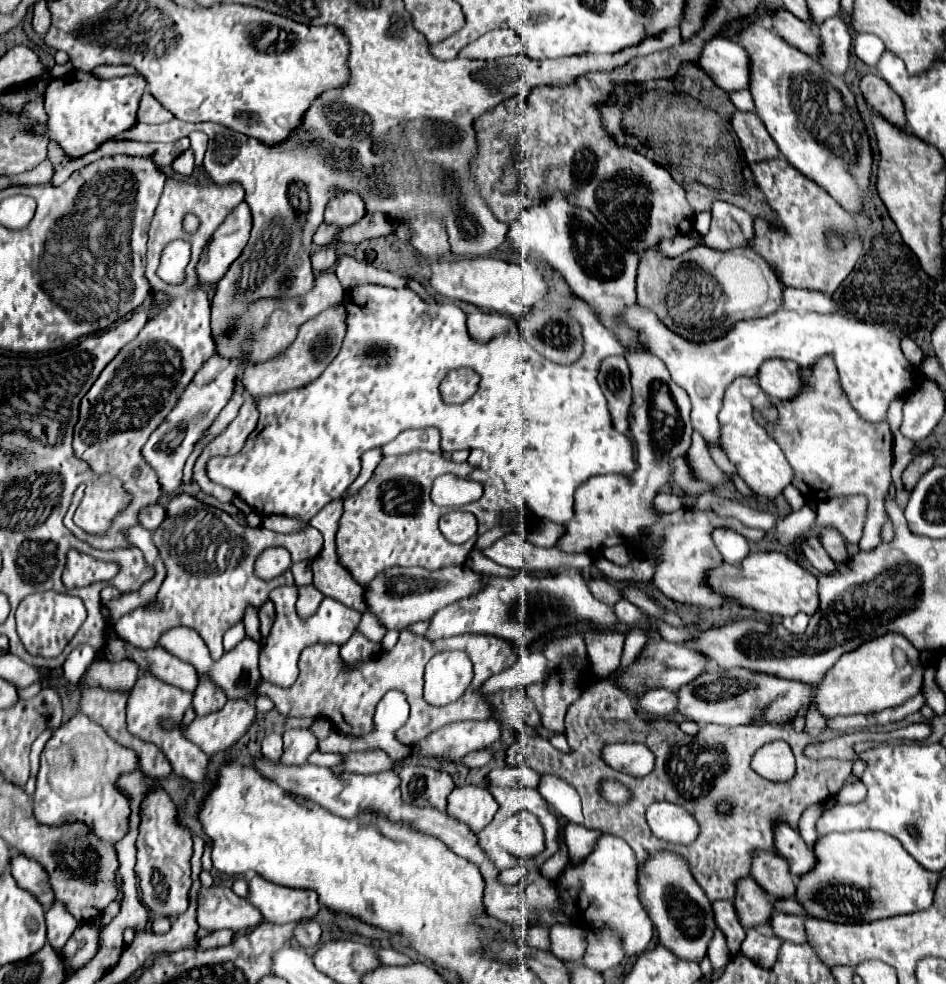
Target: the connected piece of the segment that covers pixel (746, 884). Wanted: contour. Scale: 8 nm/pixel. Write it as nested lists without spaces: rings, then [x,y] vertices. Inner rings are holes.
[[[745,878],[737,886],[737,896],[735,896],[735,910],[739,914],[739,920],[745,928],[755,928],[755,926],[765,926],[769,924],[775,906],[767,898],[765,890],[753,880]]]

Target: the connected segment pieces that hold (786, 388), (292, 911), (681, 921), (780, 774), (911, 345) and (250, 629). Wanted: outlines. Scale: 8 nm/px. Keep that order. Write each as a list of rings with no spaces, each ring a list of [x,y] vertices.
[[[767,360],[761,366],[757,380],[773,400],[789,400],[803,390],[801,368],[791,360]]]
[[[253,876],[249,882],[249,900],[257,906],[267,922],[287,924],[303,918],[313,918],[319,910],[317,892],[277,886]]]
[[[655,852],[645,860],[645,864],[637,866],[639,876],[639,900],[651,916],[659,940],[667,946],[675,956],[685,960],[701,962],[707,954],[707,944],[715,930],[711,900],[701,892],[697,880],[689,872],[689,864],[685,864],[683,856],[675,852]]]
[[[774,741],[762,746],[754,754],[751,767],[771,781],[786,782],[796,773],[794,754],[785,741]]]
[[[904,336],[901,339],[900,343],[902,352],[905,352],[905,356],[909,358],[909,362],[911,362],[912,366],[915,366],[915,372],[917,372],[917,384],[920,385],[923,383],[926,378],[921,370],[921,360],[923,360],[923,352],[920,346],[909,336]]]
[[[247,608],[247,614],[245,614],[243,624],[245,624],[247,636],[259,644],[259,642],[261,642],[261,632],[259,632],[259,616],[257,616],[257,612],[255,612],[253,608]]]

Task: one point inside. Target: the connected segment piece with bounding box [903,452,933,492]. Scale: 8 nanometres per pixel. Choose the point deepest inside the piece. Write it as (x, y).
(921, 463)

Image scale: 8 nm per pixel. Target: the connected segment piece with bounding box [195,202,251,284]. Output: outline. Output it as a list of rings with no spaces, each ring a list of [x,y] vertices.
[[[241,202],[233,214],[217,228],[211,236],[201,260],[197,262],[197,278],[201,284],[215,284],[223,278],[233,260],[241,254],[249,240],[251,230],[251,212],[245,202]]]

